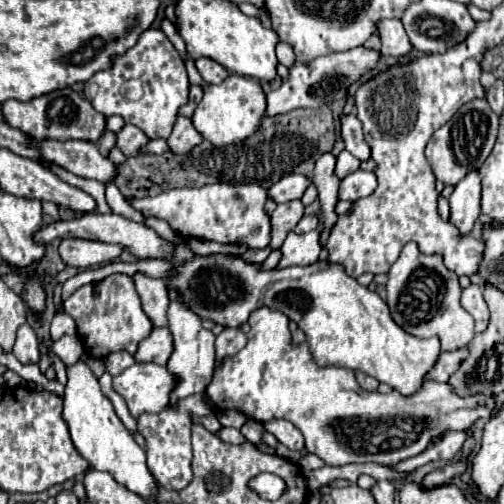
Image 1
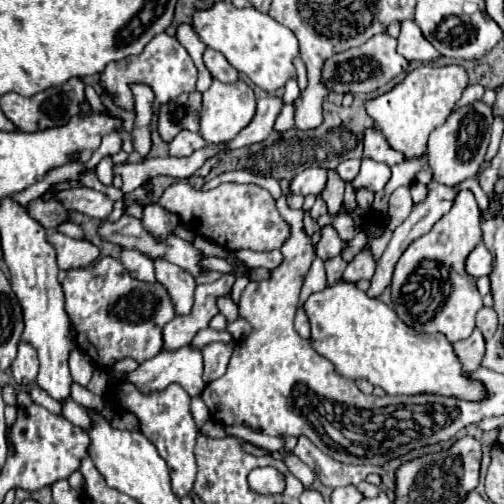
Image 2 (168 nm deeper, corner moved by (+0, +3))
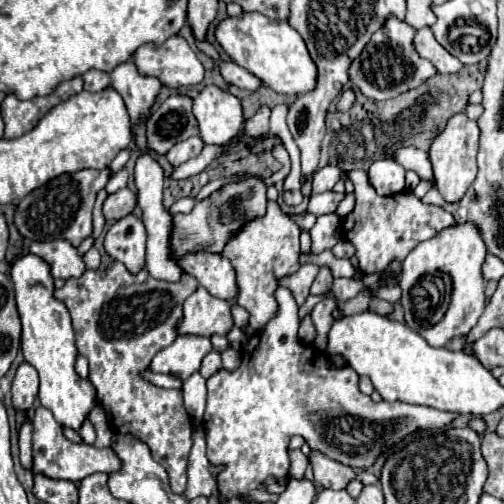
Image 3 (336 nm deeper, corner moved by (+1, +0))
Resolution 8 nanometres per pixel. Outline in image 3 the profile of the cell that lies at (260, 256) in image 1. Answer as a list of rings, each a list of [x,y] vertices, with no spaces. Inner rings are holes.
[[[198,287],[184,303],[184,319],[180,323],[180,333],[194,335],[226,335],[234,327],[230,313],[230,303],[214,299],[204,287]]]

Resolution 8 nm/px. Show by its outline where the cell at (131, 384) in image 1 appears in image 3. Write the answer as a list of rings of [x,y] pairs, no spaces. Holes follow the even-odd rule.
[[[178,335],[176,341],[164,347],[150,365],[154,373],[176,375],[186,381],[194,371],[200,369],[202,359],[212,351],[210,337],[202,335]]]

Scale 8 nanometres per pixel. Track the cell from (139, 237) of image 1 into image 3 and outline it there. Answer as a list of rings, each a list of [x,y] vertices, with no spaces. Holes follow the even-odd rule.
[[[208,251],[190,253],[182,259],[182,267],[196,277],[210,295],[224,301],[236,301],[236,271],[222,255]]]

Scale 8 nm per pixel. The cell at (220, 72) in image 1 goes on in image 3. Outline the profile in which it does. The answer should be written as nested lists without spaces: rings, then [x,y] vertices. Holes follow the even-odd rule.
[[[234,61],[230,63],[220,63],[220,75],[230,83],[230,85],[236,85],[236,87],[242,87],[242,89],[248,89],[248,91],[256,91],[262,81],[256,79],[256,75],[252,75],[250,71],[246,71],[244,67],[236,65]]]

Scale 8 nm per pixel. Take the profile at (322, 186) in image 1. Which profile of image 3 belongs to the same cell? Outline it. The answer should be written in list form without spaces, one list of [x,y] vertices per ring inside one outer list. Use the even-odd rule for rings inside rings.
[[[320,267],[314,283],[312,283],[312,289],[310,289],[310,295],[324,295],[326,291],[330,291],[332,287],[332,273],[328,267]]]

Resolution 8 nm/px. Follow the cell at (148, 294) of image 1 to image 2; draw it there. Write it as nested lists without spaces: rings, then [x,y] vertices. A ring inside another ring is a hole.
[[[123,250],[121,252],[121,262],[127,268],[127,272],[135,280],[143,282],[157,282],[153,276],[153,260],[143,256],[139,250]]]

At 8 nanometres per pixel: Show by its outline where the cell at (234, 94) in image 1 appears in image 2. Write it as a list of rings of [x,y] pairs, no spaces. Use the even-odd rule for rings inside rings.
[[[213,80],[209,90],[203,92],[203,110],[201,110],[201,126],[199,134],[205,138],[207,144],[219,144],[225,140],[233,140],[249,120],[253,120],[253,112],[257,106],[255,92],[249,84],[243,80],[237,80],[233,84],[221,84],[219,80]]]

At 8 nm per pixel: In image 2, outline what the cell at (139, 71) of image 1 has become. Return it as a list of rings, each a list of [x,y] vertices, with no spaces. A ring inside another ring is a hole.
[[[165,32],[157,34],[139,56],[127,56],[119,62],[107,64],[107,68],[101,74],[101,86],[109,92],[111,100],[115,102],[115,106],[133,112],[133,92],[131,86],[133,84],[145,84],[153,90],[155,100],[153,100],[153,124],[157,124],[157,112],[161,108],[161,104],[167,104],[169,100],[177,98],[183,92],[195,92],[195,82],[197,82],[197,68],[191,60],[191,56],[187,54],[187,50],[179,44],[179,40],[175,36],[167,36]]]

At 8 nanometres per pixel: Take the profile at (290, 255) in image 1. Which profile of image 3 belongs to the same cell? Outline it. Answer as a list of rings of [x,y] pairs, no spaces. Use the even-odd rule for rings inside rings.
[[[278,287],[276,291],[278,301],[278,315],[262,329],[262,333],[250,337],[248,349],[250,355],[248,367],[244,367],[244,351],[242,351],[242,363],[236,371],[224,371],[220,369],[216,375],[212,375],[206,381],[208,387],[208,403],[206,403],[206,457],[212,465],[222,467],[218,473],[218,499],[228,501],[232,497],[240,497],[244,501],[252,503],[276,503],[278,495],[270,493],[264,487],[264,481],[268,477],[274,477],[280,483],[288,481],[290,462],[284,456],[288,449],[288,441],[292,435],[302,435],[306,443],[330,459],[336,459],[338,463],[344,463],[348,467],[366,469],[374,463],[374,459],[384,453],[390,445],[400,443],[406,435],[418,431],[418,429],[442,429],[446,427],[456,415],[432,407],[422,405],[408,405],[408,403],[388,403],[380,401],[374,403],[368,395],[360,393],[358,389],[358,375],[352,371],[352,367],[342,369],[330,369],[328,357],[322,351],[316,351],[314,347],[304,347],[298,337],[294,335],[294,329],[298,329],[298,303],[294,301],[290,289]]]

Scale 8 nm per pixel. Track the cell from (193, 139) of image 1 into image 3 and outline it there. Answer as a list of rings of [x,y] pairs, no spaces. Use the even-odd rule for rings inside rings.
[[[190,137],[190,139],[186,139],[186,141],[176,143],[176,145],[166,153],[166,159],[170,161],[170,165],[178,167],[178,165],[182,165],[184,161],[194,159],[196,155],[200,155],[202,147],[204,147],[204,141],[202,141],[200,137]]]

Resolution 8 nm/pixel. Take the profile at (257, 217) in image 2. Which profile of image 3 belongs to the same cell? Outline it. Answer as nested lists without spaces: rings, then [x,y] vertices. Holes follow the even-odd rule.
[[[268,203],[266,215],[244,225],[226,245],[222,255],[230,259],[238,275],[236,303],[250,313],[250,331],[258,333],[264,329],[264,323],[276,315],[278,303],[274,291],[278,289],[278,281],[300,269],[300,229],[286,213],[282,213],[278,203]]]

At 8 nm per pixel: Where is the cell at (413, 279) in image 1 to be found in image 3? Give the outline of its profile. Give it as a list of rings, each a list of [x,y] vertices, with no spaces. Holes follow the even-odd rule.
[[[474,223],[454,225],[434,239],[416,245],[402,263],[402,307],[406,325],[420,333],[432,347],[446,347],[450,339],[470,333],[484,311],[482,263],[486,245]]]

